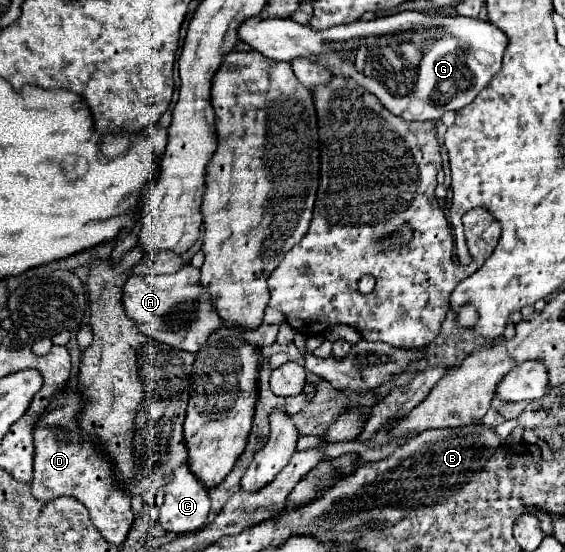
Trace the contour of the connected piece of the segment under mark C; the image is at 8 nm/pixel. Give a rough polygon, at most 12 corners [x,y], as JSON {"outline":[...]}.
{"outline":[[184,464],[164,486],[158,524],[196,532],[210,512],[208,490]]}

